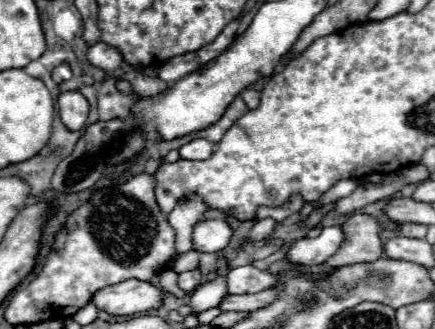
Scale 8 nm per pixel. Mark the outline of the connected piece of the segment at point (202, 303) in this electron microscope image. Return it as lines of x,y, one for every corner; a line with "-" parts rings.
221,259
217,263
217,279
207,281
205,285
199,285
191,295
191,307
195,309
195,313
201,313
201,311
211,309
211,307
217,307
221,303
221,299
227,295
225,275
227,275
227,261

